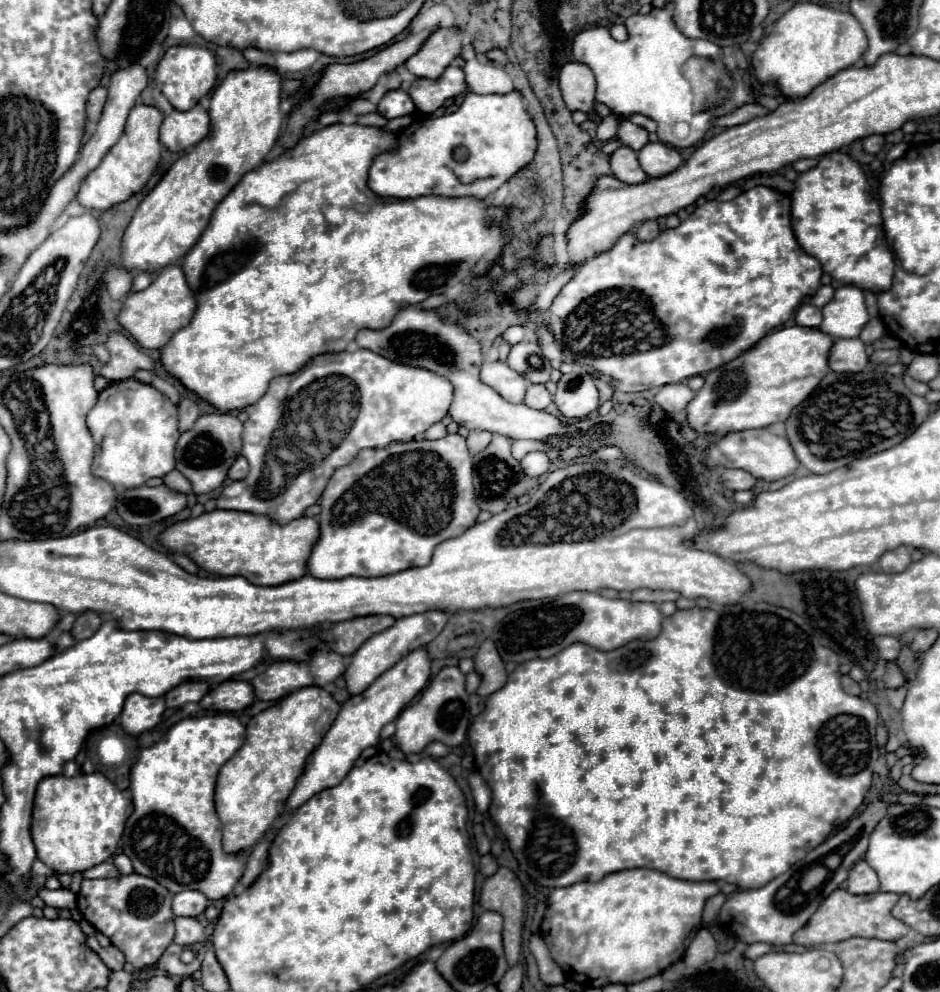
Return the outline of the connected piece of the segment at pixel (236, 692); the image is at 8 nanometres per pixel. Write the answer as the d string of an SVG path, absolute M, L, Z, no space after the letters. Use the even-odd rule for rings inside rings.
M226 680L210 688L210 692L198 702L204 710L212 712L238 712L254 702L254 690L250 682Z

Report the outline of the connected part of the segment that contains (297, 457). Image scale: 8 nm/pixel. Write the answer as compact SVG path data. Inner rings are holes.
M362 348L354 352L314 356L298 372L288 374L284 378L276 378L276 382L272 380L268 392L256 404L246 408L248 420L244 422L244 430L242 430L242 456L246 456L250 464L250 474L244 480L224 486L224 490L216 498L216 508L268 514L280 524L300 518L306 512L306 508L318 502L320 494L328 484L328 478L336 468L352 462L352 458L362 448L384 448L396 440L404 440L404 442L414 440L418 434L422 434L426 428L430 428L432 424L440 422L446 416L450 402L452 402L452 384L446 378L432 374L430 370L396 364L376 352L362 350ZM310 368L318 368L318 370L310 374L308 372ZM314 394L318 394L318 400L326 400L326 402L322 402L322 406L316 406ZM286 396L288 396L288 454L286 450L284 454L278 454L280 448L272 440L284 416ZM300 416L322 416L324 420L324 424L318 426L314 422L316 434L314 440L310 442L300 442Z

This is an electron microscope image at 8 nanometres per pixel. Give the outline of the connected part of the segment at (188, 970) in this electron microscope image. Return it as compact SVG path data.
M170 944L166 948L166 952L158 958L156 966L160 970L164 970L166 974L170 974L170 976L190 976L194 970L200 968L200 960L194 958L192 964L180 962L180 946L178 944Z

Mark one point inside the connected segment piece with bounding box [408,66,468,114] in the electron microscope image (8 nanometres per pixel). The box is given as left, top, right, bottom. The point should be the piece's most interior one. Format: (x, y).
(429, 95)

